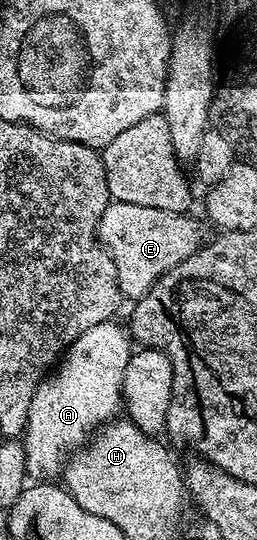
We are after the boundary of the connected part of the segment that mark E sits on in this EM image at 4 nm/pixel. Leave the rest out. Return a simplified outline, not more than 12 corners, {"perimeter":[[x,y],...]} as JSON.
{"perimeter":[[109,202],[98,238],[141,299],[205,242],[183,211]]}

